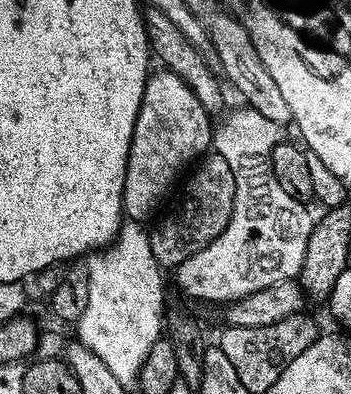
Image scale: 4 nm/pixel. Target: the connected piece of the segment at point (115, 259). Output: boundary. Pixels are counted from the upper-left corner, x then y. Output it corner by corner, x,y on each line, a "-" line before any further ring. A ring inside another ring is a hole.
127,223
128,225
121,224
118,232
115,234
116,242
113,243
109,249
104,249
92,262
89,263
88,269
86,268
86,282
88,285
88,302
84,307
84,313
81,314
84,318
84,339
80,342
84,344
86,341
86,348
92,345
90,351
96,349
94,355
98,356
99,353
147,353
151,349
152,342
157,336
156,328
158,330
162,325
162,316
165,314
166,306
164,307
164,281
160,278
162,269
156,264
156,259
151,253
151,247
149,245
149,234
146,232
145,226
140,223

